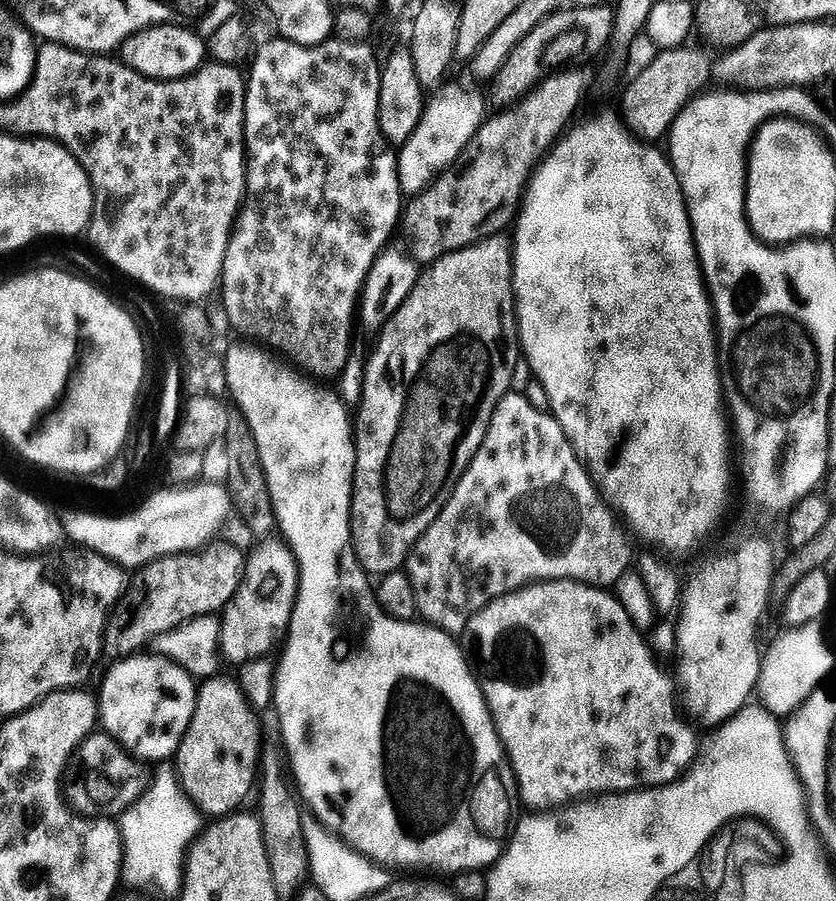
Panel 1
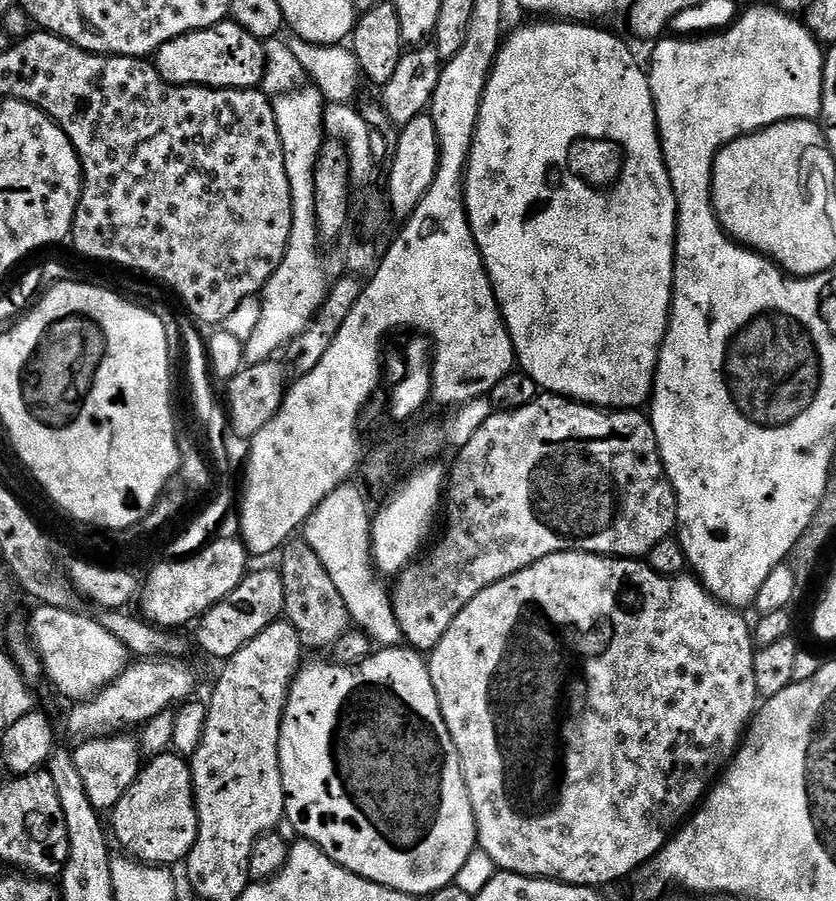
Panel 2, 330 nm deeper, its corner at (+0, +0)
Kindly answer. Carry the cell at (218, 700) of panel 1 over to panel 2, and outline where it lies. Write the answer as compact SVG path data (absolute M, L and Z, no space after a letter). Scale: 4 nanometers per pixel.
M169 750L156 754L143 765L136 781L111 809L116 840L129 857L151 866L173 866L191 852L200 829L196 794L192 791L192 770L183 755Z

